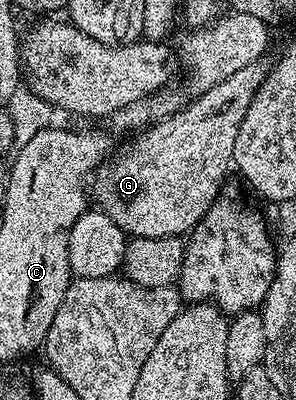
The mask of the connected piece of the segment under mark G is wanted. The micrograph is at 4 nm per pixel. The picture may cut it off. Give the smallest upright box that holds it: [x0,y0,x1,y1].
[90,60,270,238]

